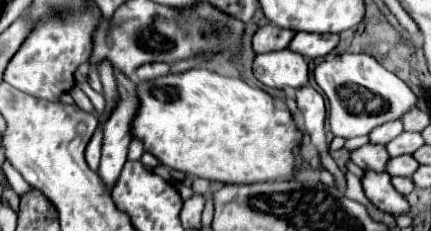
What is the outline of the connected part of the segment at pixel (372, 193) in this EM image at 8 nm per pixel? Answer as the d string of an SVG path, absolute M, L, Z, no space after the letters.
M366 173L362 179L366 197L380 209L390 215L410 215L410 205L406 197L398 195L398 191L390 183L388 173Z

